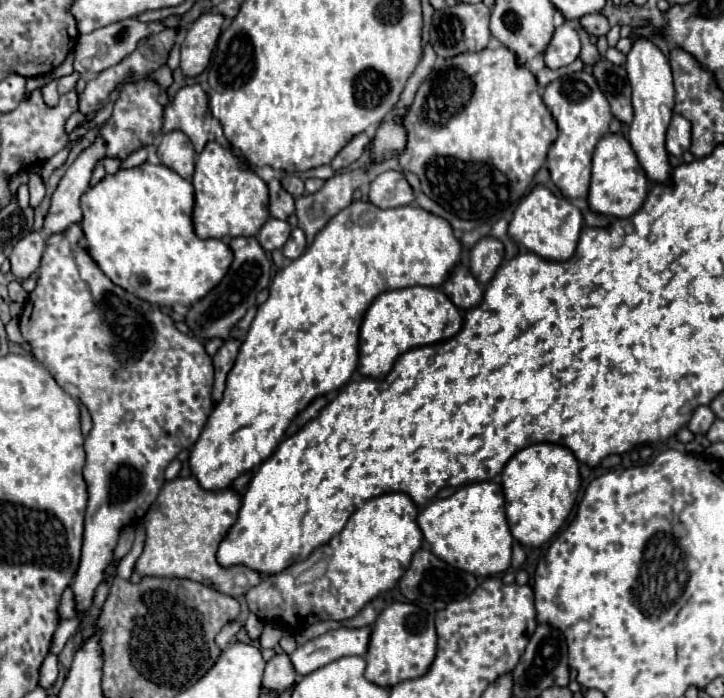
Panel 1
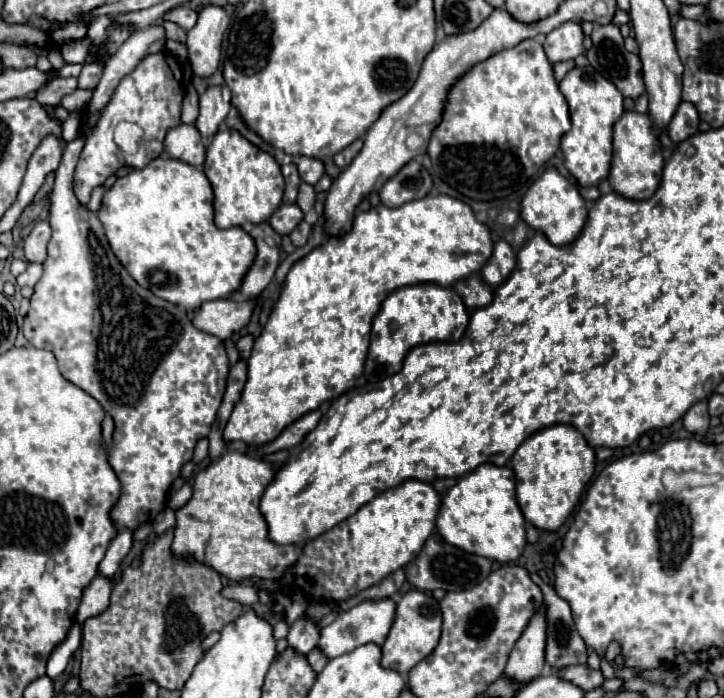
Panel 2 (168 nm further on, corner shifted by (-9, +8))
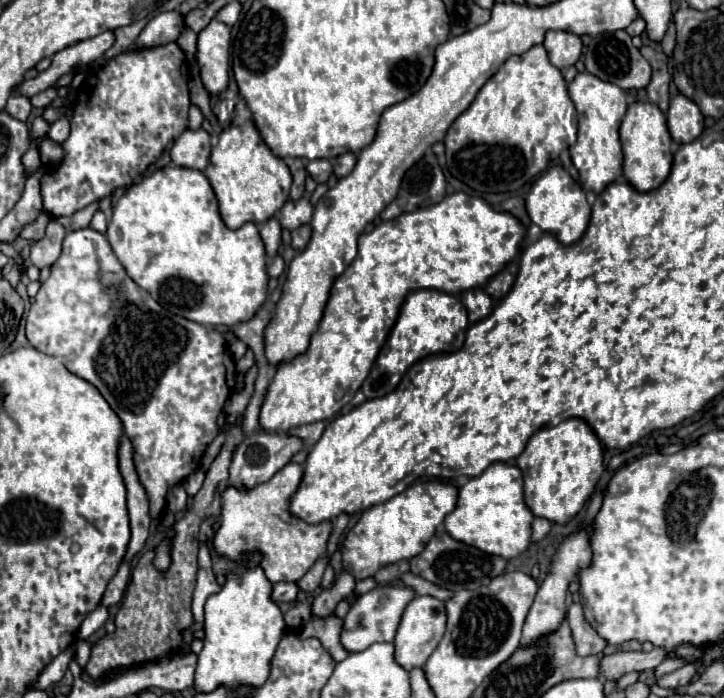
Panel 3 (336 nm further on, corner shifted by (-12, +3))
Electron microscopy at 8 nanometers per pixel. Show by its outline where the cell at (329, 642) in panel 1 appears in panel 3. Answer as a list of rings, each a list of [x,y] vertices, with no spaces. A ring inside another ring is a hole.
[[[378,586],[372,592],[360,596],[344,618],[340,642],[348,652],[362,652],[374,642],[392,642],[406,604],[414,598],[414,592],[406,586]]]

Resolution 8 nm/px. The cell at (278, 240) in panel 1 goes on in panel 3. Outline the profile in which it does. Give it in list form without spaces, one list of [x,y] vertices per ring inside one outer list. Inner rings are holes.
[[[300,198],[298,202],[288,200],[288,202],[284,204],[284,208],[276,214],[276,218],[278,218],[278,222],[280,222],[282,228],[286,228],[286,230],[296,230],[296,228],[300,228],[302,224],[310,224],[312,212],[314,212],[314,208],[312,208],[312,204],[308,202],[308,198]]]

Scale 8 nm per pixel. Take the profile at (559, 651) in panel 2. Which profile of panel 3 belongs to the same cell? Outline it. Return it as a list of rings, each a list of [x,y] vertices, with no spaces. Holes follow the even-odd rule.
[[[574,602],[568,608],[566,618],[568,618],[568,626],[572,630],[572,638],[574,638],[578,656],[594,656],[604,650],[604,646],[606,646],[604,640],[600,640],[600,636],[594,632],[594,628],[584,620],[580,604]]]

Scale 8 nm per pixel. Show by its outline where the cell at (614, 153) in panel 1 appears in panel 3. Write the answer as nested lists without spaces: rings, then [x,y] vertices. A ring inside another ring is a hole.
[[[650,102],[630,104],[620,126],[620,142],[622,142],[622,152],[624,152],[622,170],[628,184],[632,184],[632,188],[636,188],[638,192],[656,190],[668,178],[670,164],[672,164],[672,154],[670,154],[672,138],[670,138],[666,118],[660,112],[660,108]]]

